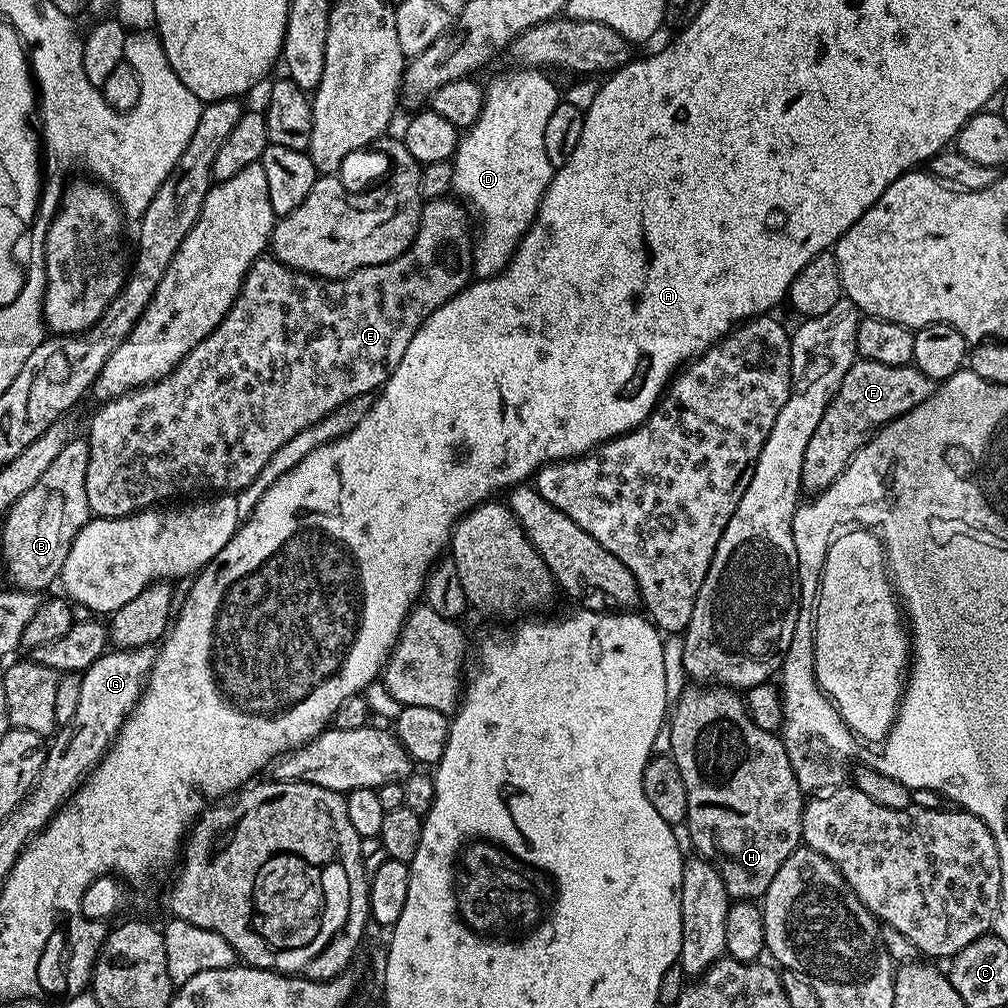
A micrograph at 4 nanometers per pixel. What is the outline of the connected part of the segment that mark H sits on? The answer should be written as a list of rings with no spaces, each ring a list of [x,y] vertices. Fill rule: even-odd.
[[[688,686],[680,697],[675,697],[674,707],[670,712],[670,723],[666,728],[666,740],[668,736],[668,744],[672,761],[678,766],[678,771],[682,773],[682,782],[686,782],[686,806],[688,807],[688,818],[686,821],[686,829],[688,828],[688,836],[692,839],[692,844],[696,847],[695,855],[701,860],[708,860],[720,872],[722,882],[726,886],[729,897],[733,901],[759,901],[770,886],[770,882],[774,882],[774,874],[778,874],[778,870],[782,870],[782,862],[786,862],[786,858],[790,858],[790,854],[794,854],[796,848],[802,844],[802,814],[804,813],[804,805],[806,803],[806,793],[800,787],[798,778],[794,774],[794,766],[790,766],[790,758],[786,754],[786,746],[781,737],[774,732],[762,730],[754,722],[754,718],[748,712],[745,704],[745,697],[741,695],[735,688],[725,688],[723,686]]]

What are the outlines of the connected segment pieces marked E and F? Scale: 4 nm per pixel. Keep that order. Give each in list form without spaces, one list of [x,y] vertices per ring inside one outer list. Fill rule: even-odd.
[[[441,198],[438,200],[427,201],[421,207],[420,210],[420,225],[416,231],[416,236],[413,239],[410,247],[405,250],[400,257],[394,258],[393,261],[386,262],[382,265],[370,265],[365,268],[358,269],[354,273],[350,273],[349,276],[345,276],[343,279],[320,279],[319,276],[308,275],[305,272],[297,272],[292,268],[288,268],[286,265],[281,264],[271,255],[265,254],[259,256],[257,260],[250,266],[250,270],[246,274],[244,279],[244,284],[240,287],[240,292],[236,295],[236,301],[232,303],[232,309],[222,318],[222,322],[218,327],[216,327],[210,335],[208,335],[205,340],[198,342],[194,346],[194,350],[190,350],[190,354],[186,354],[186,358],[182,358],[182,362],[176,364],[176,369],[173,370],[168,376],[163,376],[162,379],[154,381],[152,384],[146,384],[142,388],[135,388],[132,392],[127,392],[121,396],[113,396],[111,400],[105,401],[99,405],[100,409],[92,416],[92,425],[88,428],[88,433],[86,433],[86,439],[88,442],[88,465],[86,466],[86,482],[92,488],[100,488],[100,484],[108,484],[108,488],[116,488],[116,484],[120,484],[120,480],[126,480],[128,483],[128,488],[132,488],[132,497],[140,497],[146,495],[148,491],[152,491],[152,494],[159,492],[170,492],[170,486],[174,486],[176,482],[170,480],[170,478],[186,478],[186,482],[194,482],[198,486],[203,486],[204,489],[208,489],[212,492],[225,492],[228,494],[240,494],[243,488],[248,488],[252,483],[259,481],[264,475],[264,467],[266,462],[269,462],[270,456],[274,454],[276,450],[283,443],[289,442],[290,438],[294,438],[299,431],[306,430],[307,427],[314,426],[316,422],[320,419],[326,418],[330,415],[336,408],[342,406],[343,403],[350,402],[351,399],[358,398],[359,395],[366,395],[368,393],[375,393],[377,390],[384,387],[384,383],[388,381],[392,376],[392,372],[398,366],[398,362],[402,362],[402,354],[406,354],[406,346],[410,346],[410,338],[414,338],[414,334],[418,334],[418,330],[422,326],[422,322],[426,322],[426,318],[430,318],[430,314],[434,314],[434,310],[438,310],[438,306],[445,304],[450,298],[454,298],[454,294],[458,294],[463,290],[463,288],[468,287],[470,283],[470,273],[472,272],[472,245],[474,243],[474,232],[468,229],[468,216],[469,213],[466,211],[465,205],[463,203],[457,202],[452,198]],[[194,380],[204,380],[200,382],[200,392],[196,390],[194,392]]]
[[[853,360],[850,370],[846,370],[846,378],[842,378],[842,386],[838,386],[834,398],[826,406],[826,414],[818,421],[806,446],[806,454],[802,454],[801,489],[811,494],[825,492],[846,470],[863,444],[891,420],[897,420],[929,400],[937,387],[937,381],[912,364],[882,366],[882,362]]]

